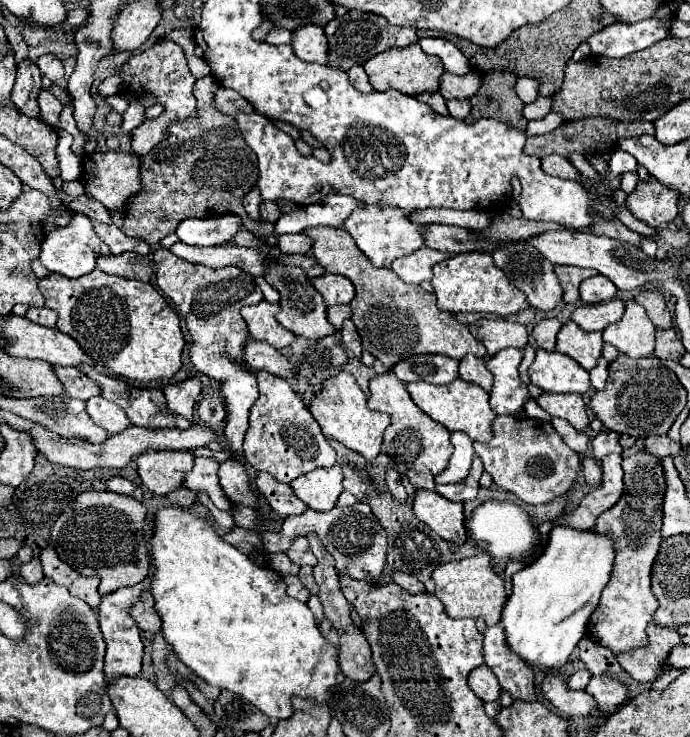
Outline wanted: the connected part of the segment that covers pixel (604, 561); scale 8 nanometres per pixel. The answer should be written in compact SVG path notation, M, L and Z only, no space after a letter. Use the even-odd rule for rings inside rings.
M554 525L548 543L542 551L542 555L530 563L528 567L516 571L512 575L512 595L508 597L504 609L502 609L502 625L506 629L506 641L510 649L526 663L538 665L542 669L560 669L566 665L570 653L578 645L578 641L586 633L586 625L590 621L590 615L598 607L600 593L610 581L610 573L614 567L614 543L612 537L600 535L594 529L582 531L572 529L568 525Z

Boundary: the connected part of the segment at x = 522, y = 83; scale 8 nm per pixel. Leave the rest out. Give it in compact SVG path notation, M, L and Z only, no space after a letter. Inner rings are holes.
M520 77L516 83L516 93L524 103L532 103L538 97L538 79L536 77Z

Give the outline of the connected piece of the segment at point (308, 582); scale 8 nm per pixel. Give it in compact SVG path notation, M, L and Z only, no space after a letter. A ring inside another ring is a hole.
M302 565L302 567L300 567L298 577L300 577L300 581L308 587L308 591L310 591L312 595L316 595L316 593L318 593L318 585L316 585L316 581L314 581L314 577L312 577L312 567Z

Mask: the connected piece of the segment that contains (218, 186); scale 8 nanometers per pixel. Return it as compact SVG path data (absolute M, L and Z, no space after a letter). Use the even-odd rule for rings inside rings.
M208 75L194 83L194 97L198 101L196 117L180 119L170 123L170 135L162 139L148 155L142 157L142 191L134 195L128 203L124 215L122 231L128 237L144 239L148 245L160 243L166 235L174 233L178 223L188 217L212 217L212 215L226 215L234 213L248 221L248 213L242 207L242 197L256 185L258 179L258 163L256 153L246 145L236 121L212 107L212 97L218 89L218 81Z

